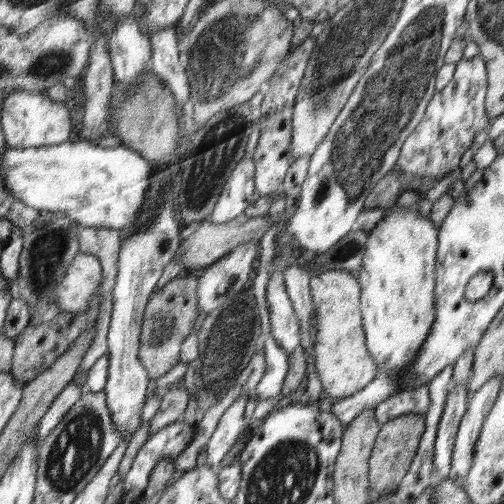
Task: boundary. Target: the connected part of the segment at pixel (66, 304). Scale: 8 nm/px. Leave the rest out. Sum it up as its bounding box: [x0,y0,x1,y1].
[57,253,104,313]

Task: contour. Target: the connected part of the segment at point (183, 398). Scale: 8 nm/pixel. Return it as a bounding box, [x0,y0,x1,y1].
[149,386,190,436]

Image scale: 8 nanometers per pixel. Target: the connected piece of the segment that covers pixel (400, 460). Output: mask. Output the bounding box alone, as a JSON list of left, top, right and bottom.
[369,413,425,495]

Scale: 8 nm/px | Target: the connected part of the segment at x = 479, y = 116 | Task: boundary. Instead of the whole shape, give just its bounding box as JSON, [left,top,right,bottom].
[397,55,489,179]

